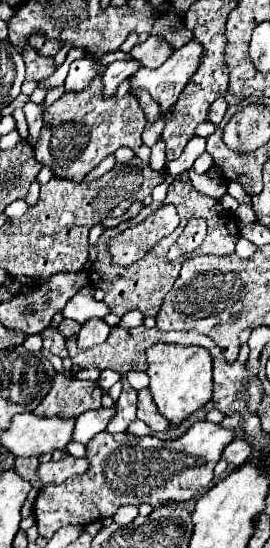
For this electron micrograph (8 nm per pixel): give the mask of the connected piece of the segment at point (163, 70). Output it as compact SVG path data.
M188 42L188 44L184 44L182 48L174 50L172 56L170 56L162 66L158 66L158 68L146 68L146 66L142 66L136 74L132 74L132 78L130 78L130 88L132 88L132 92L136 92L136 90L146 90L146 92L150 92L150 96L152 96L161 107L159 121L151 128L145 129L142 134L143 143L148 147L151 148L160 137L164 128L164 114L172 109L172 104L178 100L180 92L184 90L184 86L188 84L188 80L192 78L192 74L196 72L196 68L198 68L198 64L200 64L200 58L202 58L202 50L204 50L202 44L198 44L198 42Z

